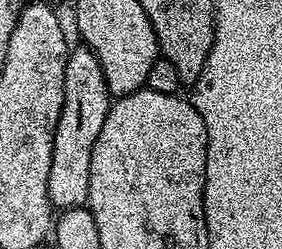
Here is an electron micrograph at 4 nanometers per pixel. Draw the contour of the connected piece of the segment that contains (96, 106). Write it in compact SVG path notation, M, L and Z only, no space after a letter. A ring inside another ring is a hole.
M87 48L73 49L66 64L66 84L64 85L64 117L58 120L58 128L54 136L54 156L50 170L50 198L57 211L73 210L76 206L84 206L90 192L90 160L94 156L94 143L98 141L98 132L102 132L102 124L106 124L108 110L113 99L108 93L106 76L98 56Z

